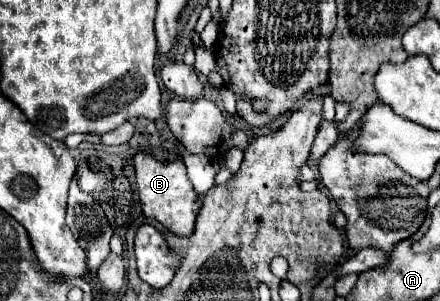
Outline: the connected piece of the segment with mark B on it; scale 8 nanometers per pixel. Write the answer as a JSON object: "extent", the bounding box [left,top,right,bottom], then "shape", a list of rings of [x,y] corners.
{"extent":[135,152,201,236],"shape":[[[139,152],[135,156],[135,172],[137,172],[137,186],[141,196],[143,214],[161,222],[167,230],[177,236],[189,236],[195,230],[195,220],[201,210],[201,198],[197,196],[191,180],[187,178],[183,160],[175,162],[159,162],[149,154]]]}

